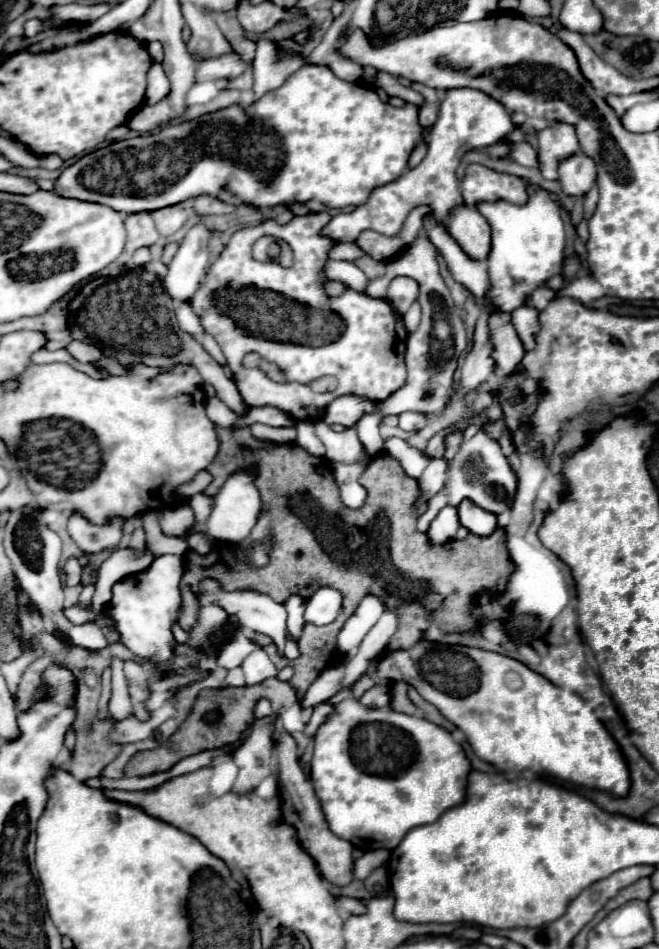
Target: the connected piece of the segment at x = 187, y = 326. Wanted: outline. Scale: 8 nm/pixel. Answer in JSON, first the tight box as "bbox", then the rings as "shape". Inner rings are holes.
{"bbox":[176,301,204,337],"shape":[[[176,301],[176,317],[178,317],[180,327],[182,327],[186,333],[198,337],[198,335],[204,331],[202,325],[200,325],[200,317],[194,313],[190,301]]]}

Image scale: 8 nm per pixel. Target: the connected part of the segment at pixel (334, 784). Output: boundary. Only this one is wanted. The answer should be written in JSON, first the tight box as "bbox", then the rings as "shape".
{"bbox":[310,697,470,851],"shape":[[[350,697],[336,703],[316,731],[310,779],[330,831],[362,851],[372,851],[380,847],[394,849],[412,827],[436,821],[446,809],[462,803],[466,773],[470,769],[462,747],[442,727],[418,715],[406,715],[386,707],[364,707],[358,699]]]}

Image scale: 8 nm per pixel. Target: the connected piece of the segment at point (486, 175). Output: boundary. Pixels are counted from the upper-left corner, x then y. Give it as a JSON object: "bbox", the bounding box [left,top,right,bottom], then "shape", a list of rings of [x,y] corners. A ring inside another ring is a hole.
{"bbox":[460,165,526,205],"shape":[[[468,165],[460,189],[468,205],[478,205],[478,201],[496,199],[506,199],[514,203],[526,201],[526,185],[520,177],[498,173],[484,165]]]}

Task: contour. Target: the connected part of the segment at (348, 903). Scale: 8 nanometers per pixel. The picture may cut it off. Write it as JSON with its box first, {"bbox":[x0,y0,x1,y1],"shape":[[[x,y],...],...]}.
{"bbox":[336,895,366,915],"shape":[[[338,895],[336,899],[352,915],[364,915],[366,913],[366,903],[364,901],[358,901],[358,899],[352,899],[352,897],[346,897],[346,895]]]}

